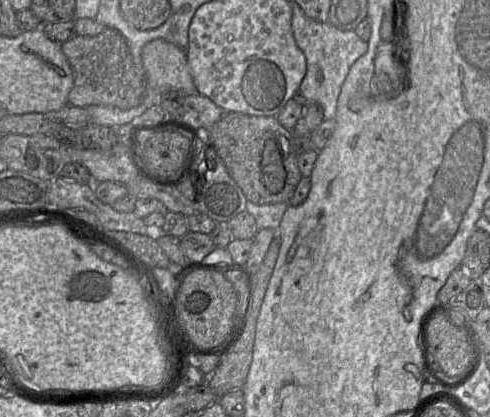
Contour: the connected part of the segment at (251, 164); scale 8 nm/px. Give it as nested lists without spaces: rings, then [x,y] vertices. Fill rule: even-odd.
[[[225,112],[205,132],[247,200],[257,205],[289,202],[303,176],[297,165],[295,137],[276,117]]]

